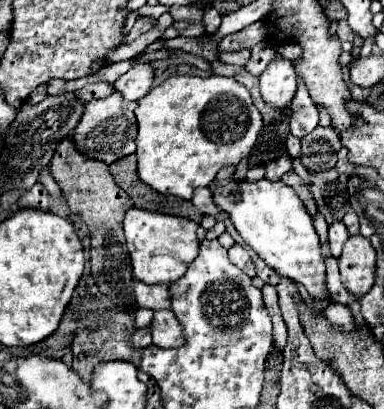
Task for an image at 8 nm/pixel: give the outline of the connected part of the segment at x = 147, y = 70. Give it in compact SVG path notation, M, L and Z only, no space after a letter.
M135 62L129 72L115 80L115 90L119 90L127 100L139 100L151 90L153 80L155 68L151 62Z

